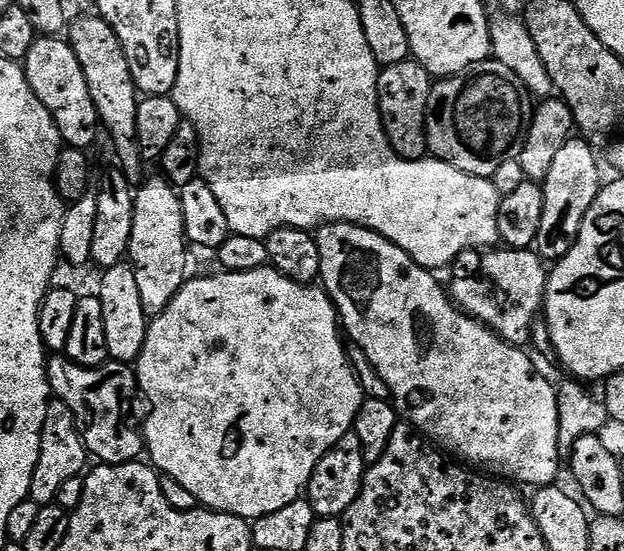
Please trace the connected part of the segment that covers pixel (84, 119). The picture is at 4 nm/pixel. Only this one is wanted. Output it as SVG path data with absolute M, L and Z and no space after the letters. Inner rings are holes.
M38 36L31 51L27 51L23 68L27 83L31 83L31 91L35 91L35 95L39 95L39 103L51 111L51 119L55 119L55 127L59 127L62 142L71 149L92 150L97 133L99 137L97 112L87 87L87 75L83 75L83 67L79 67L79 59L68 40Z

